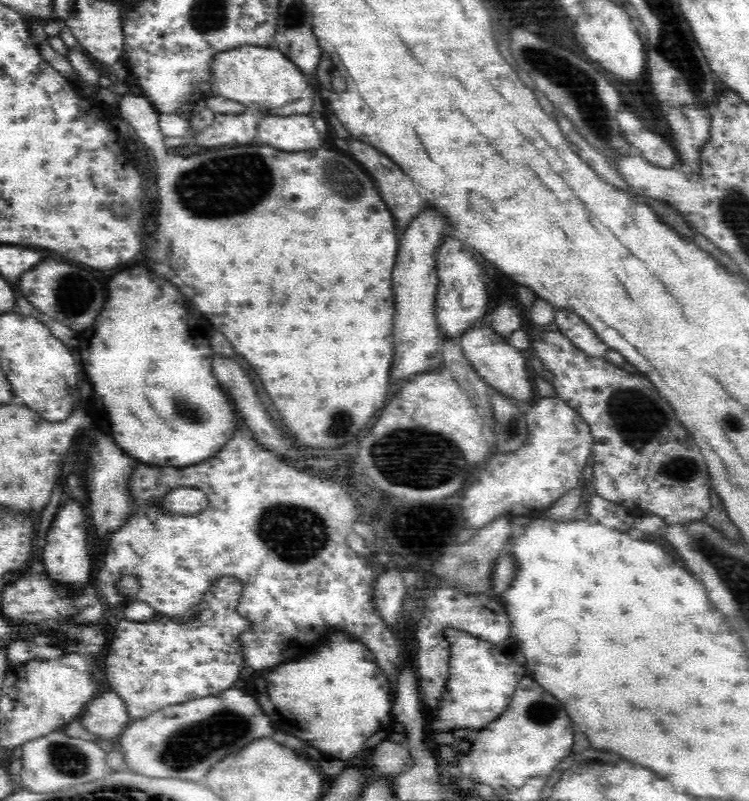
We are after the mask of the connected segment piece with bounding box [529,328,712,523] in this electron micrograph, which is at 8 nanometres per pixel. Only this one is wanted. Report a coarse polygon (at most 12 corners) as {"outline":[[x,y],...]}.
{"outline":[[532,330],[594,437],[592,489],[668,523],[711,507],[706,462],[640,376]]}

